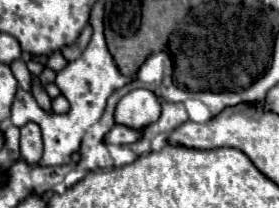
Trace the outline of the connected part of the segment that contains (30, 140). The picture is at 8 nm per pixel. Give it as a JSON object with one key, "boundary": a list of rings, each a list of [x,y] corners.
{"boundary":[[[33,121],[21,127],[21,155],[27,163],[39,163],[43,155],[41,127]]]}

